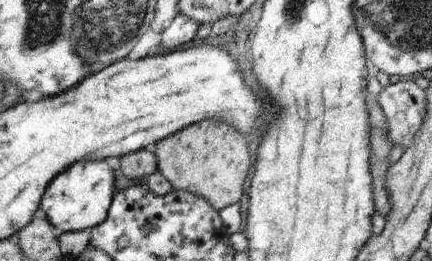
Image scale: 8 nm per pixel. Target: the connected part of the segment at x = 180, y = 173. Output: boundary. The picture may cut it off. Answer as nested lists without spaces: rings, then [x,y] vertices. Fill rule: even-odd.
[[[206,119],[167,136],[153,146],[159,171],[172,187],[206,197],[215,209],[236,204],[252,164],[246,138],[222,121]]]

